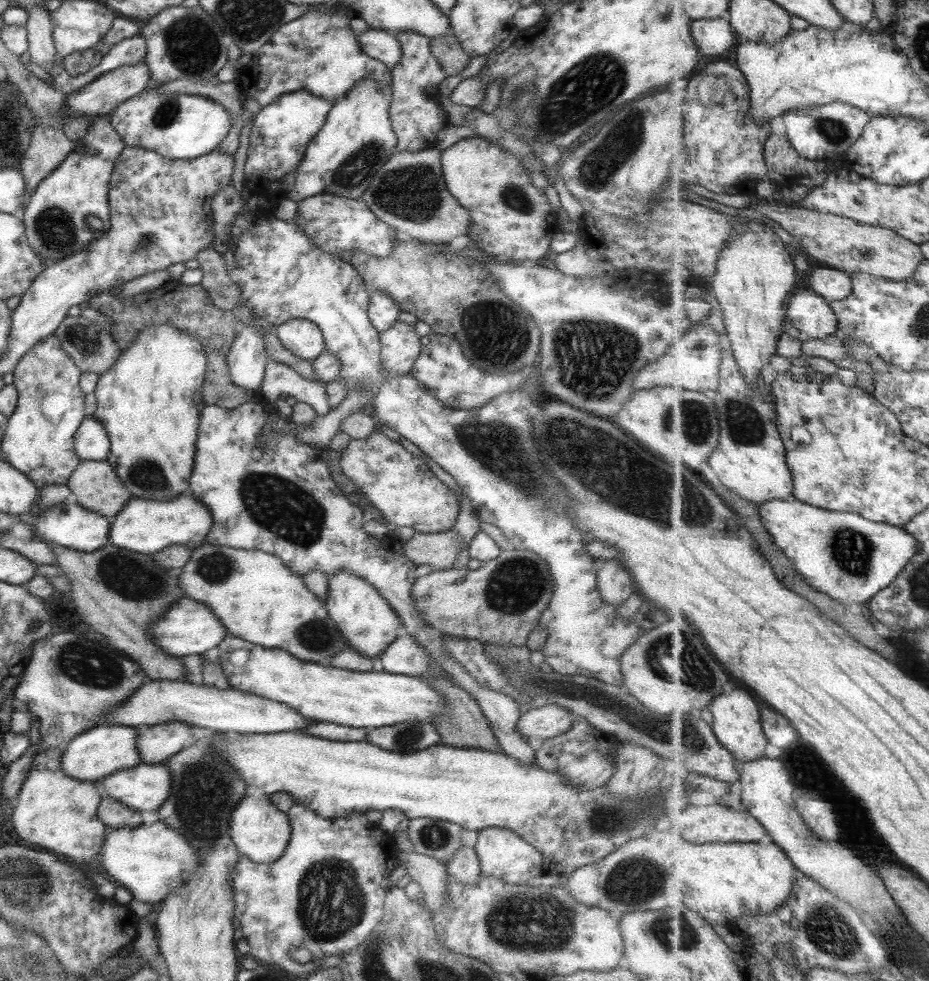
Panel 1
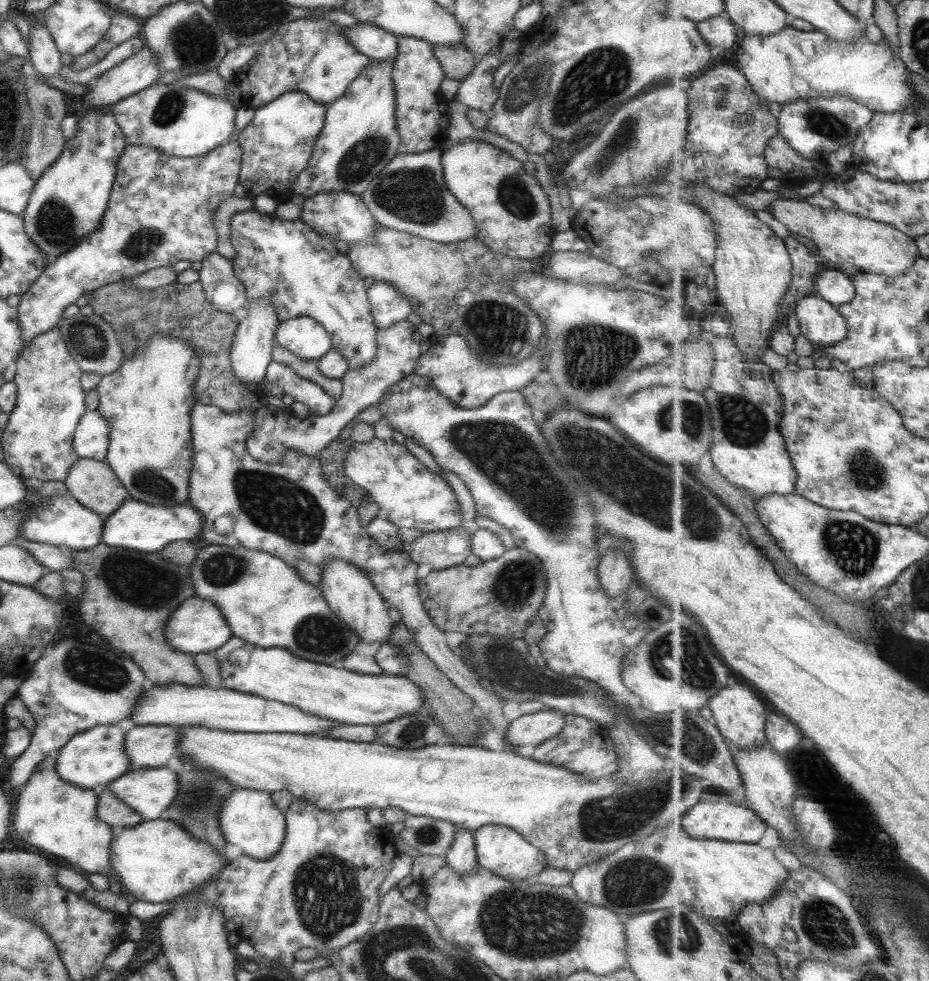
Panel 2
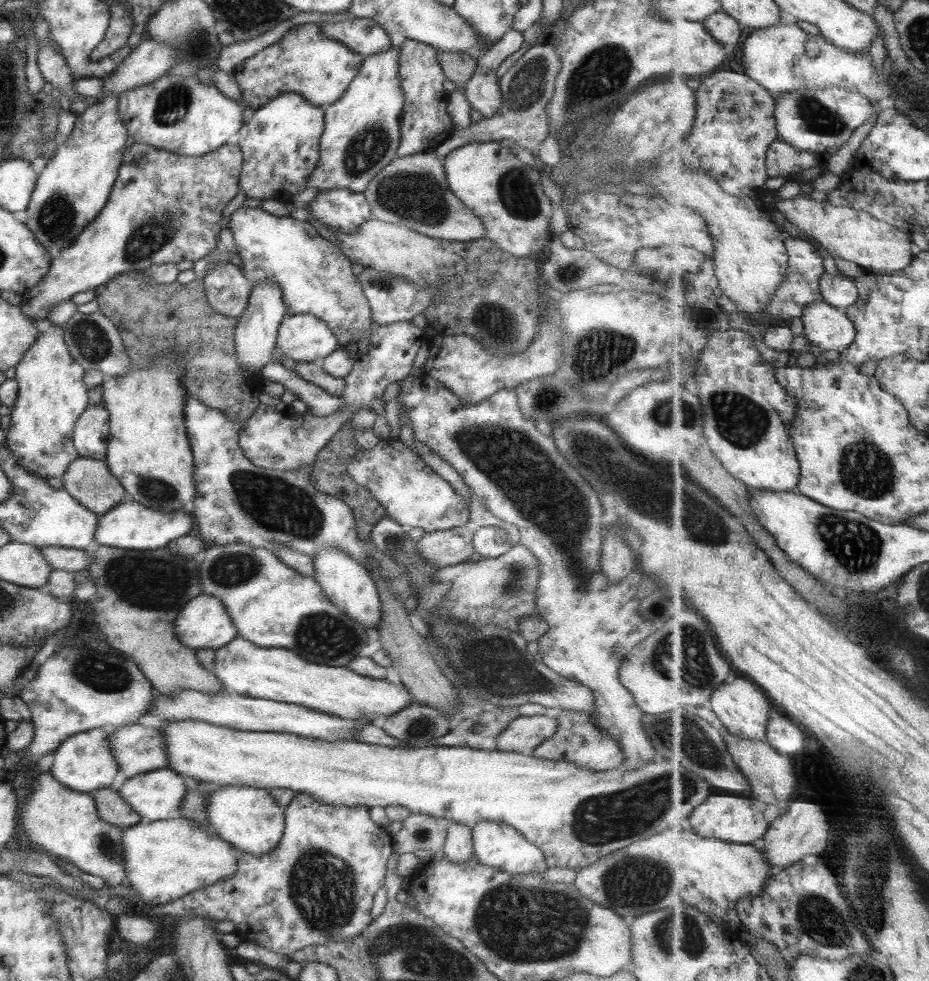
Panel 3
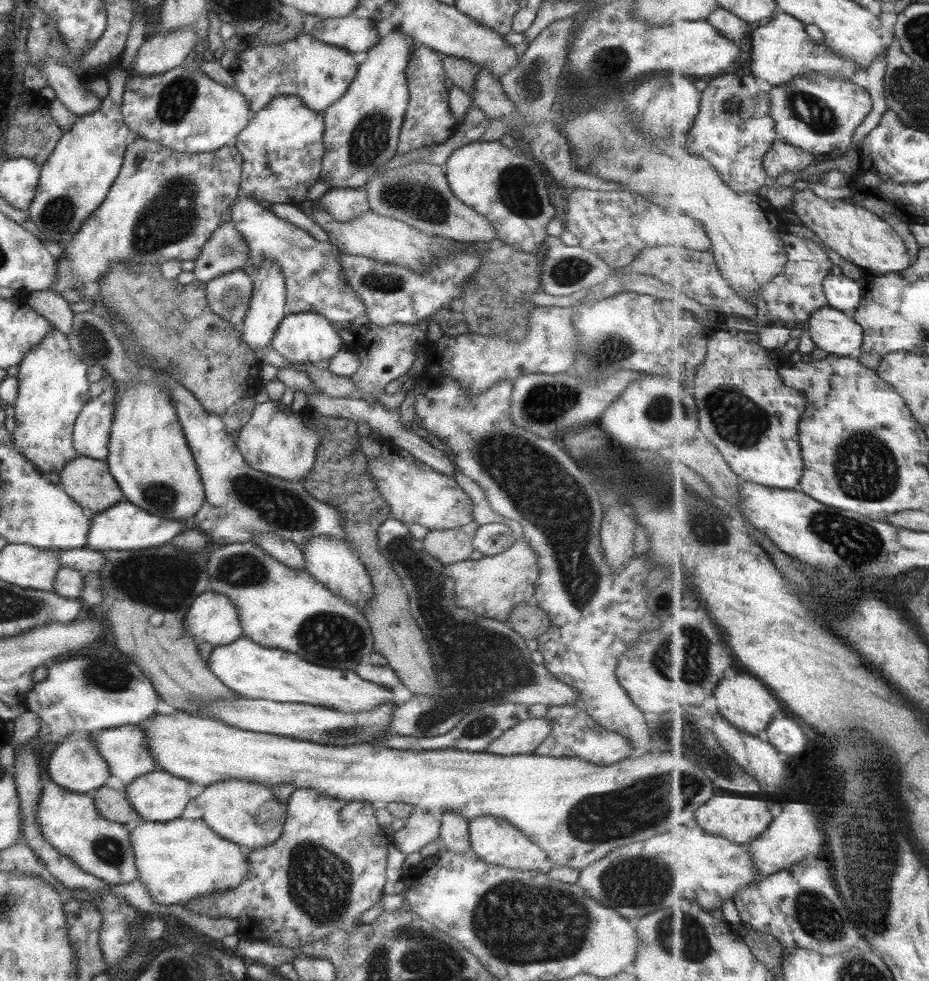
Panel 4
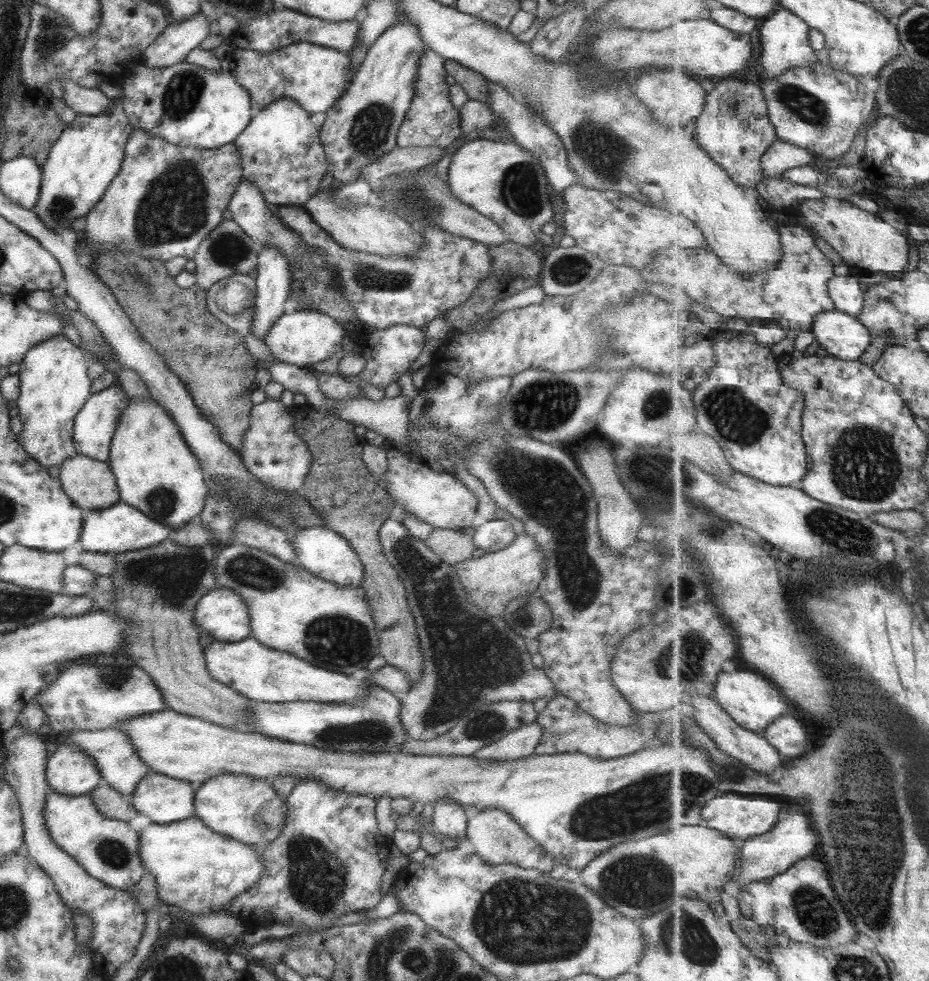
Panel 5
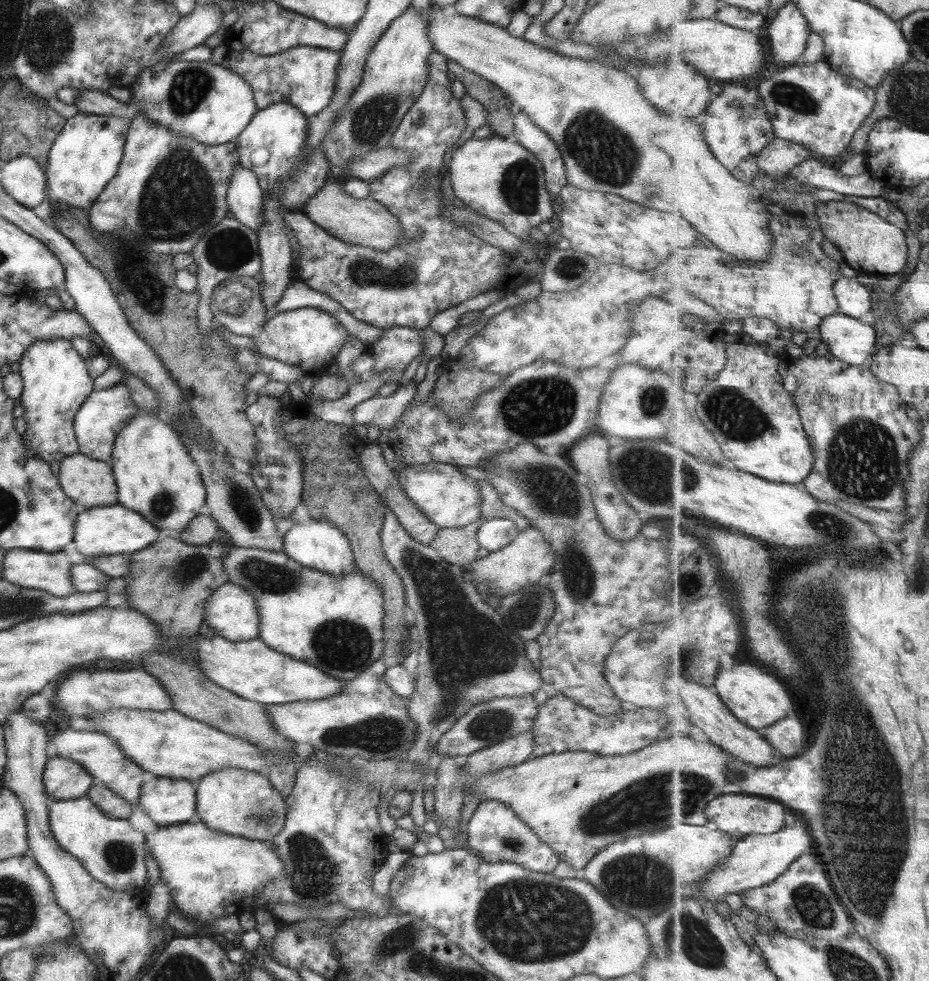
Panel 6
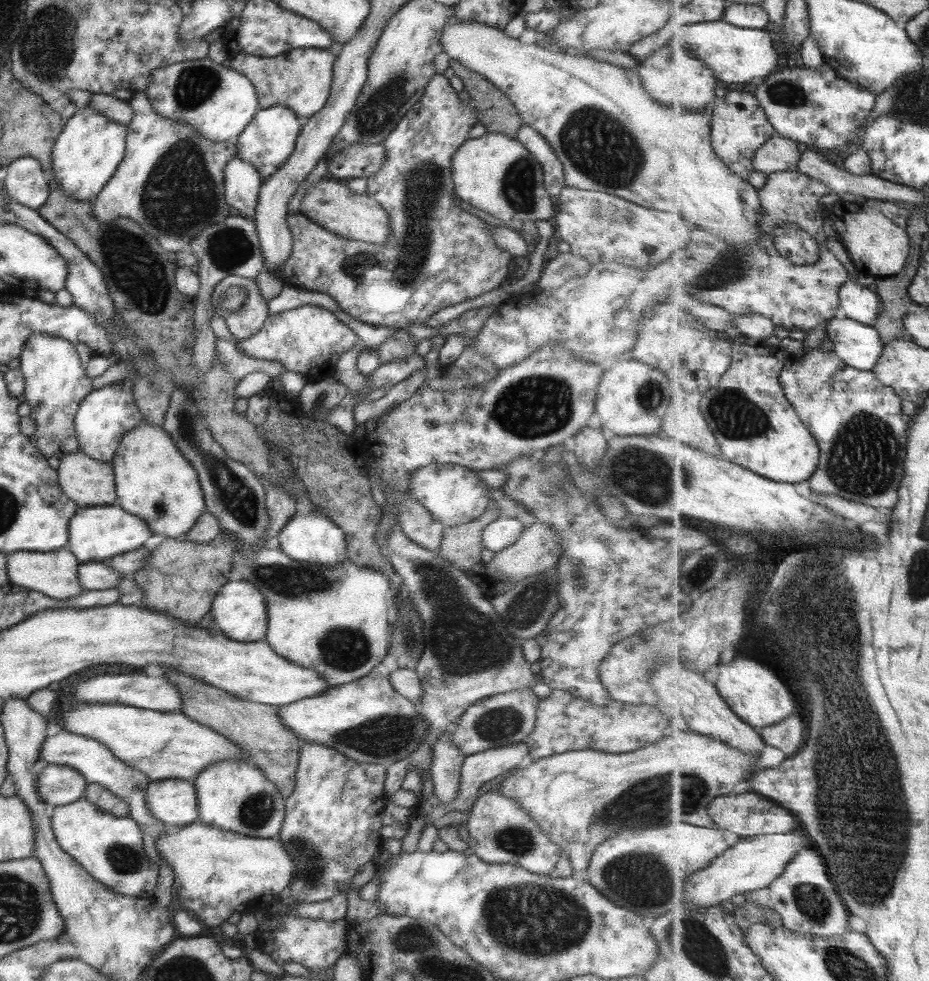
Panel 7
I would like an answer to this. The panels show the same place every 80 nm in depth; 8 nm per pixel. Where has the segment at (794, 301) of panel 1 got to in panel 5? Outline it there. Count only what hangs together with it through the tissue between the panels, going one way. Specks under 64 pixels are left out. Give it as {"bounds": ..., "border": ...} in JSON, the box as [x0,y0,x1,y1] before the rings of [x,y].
{"bounds":[812,310,872,362],"border":[[[831,310],[816,316],[812,331],[829,355],[858,362],[872,341],[871,330],[856,316]]]}

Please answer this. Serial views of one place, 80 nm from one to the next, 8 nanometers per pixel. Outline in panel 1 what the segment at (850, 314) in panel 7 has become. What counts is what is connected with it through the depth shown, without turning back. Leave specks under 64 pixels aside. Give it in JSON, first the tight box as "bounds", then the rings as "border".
{"bounds":[807,265,852,301],"border":[[[821,265],[810,270],[807,286],[829,301],[844,301],[852,292],[852,275]]]}

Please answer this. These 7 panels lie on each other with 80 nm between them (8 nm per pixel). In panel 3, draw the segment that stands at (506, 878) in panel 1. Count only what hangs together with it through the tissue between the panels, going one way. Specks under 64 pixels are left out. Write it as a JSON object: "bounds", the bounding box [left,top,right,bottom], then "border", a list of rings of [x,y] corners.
{"bounds":[470,821,547,875],"border":[[[481,821],[470,827],[472,856],[482,866],[498,869],[509,875],[527,875],[530,873],[545,873],[547,865],[543,859],[543,853],[535,846],[525,841],[521,834],[517,833],[512,826],[501,822]]]}

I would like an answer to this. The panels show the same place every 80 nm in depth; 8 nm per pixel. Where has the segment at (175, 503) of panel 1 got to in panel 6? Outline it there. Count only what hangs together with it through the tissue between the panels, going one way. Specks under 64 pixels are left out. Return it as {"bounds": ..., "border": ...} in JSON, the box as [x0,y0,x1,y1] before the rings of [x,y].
{"bounds":[72,504,159,559],"border":[[[119,504],[80,509],[74,520],[72,542],[85,559],[105,555],[137,552],[148,547],[159,534],[159,529],[140,514]]]}

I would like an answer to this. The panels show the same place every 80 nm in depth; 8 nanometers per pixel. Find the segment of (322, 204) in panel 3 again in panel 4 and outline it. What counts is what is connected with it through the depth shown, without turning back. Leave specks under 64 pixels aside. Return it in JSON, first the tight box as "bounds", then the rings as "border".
{"bounds":[316,187,368,222],"border":[[[364,187],[329,188],[316,202],[335,222],[347,222],[368,211]]]}

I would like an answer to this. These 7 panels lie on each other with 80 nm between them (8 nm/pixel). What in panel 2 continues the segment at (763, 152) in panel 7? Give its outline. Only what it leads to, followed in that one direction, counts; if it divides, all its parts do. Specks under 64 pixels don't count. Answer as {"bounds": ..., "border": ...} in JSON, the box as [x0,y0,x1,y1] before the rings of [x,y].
{"bounds":[766,134,831,188],"border":[[[781,134],[771,138],[766,150],[771,178],[782,180],[784,187],[796,188],[831,175],[824,159],[805,158]]]}

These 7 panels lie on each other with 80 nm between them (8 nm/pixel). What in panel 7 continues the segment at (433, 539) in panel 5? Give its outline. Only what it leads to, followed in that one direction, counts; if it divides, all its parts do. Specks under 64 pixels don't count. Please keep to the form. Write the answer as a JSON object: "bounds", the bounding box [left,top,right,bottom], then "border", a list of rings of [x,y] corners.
{"bounds":[438,501,501,571],"border":[[[491,501],[485,510],[471,522],[444,527],[438,544],[438,556],[461,571],[466,571],[480,560],[479,552],[484,548],[481,542],[483,527],[495,520],[501,513],[494,509]]]}

